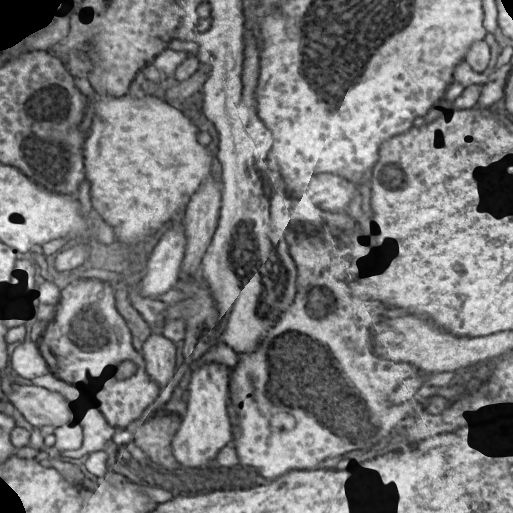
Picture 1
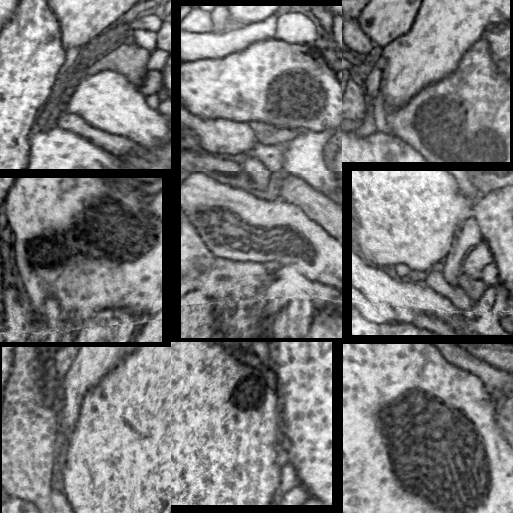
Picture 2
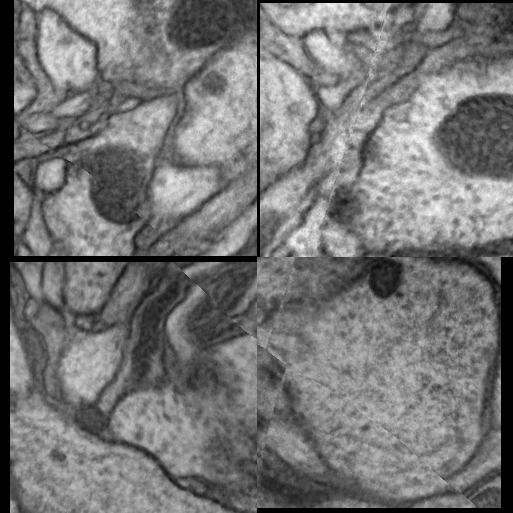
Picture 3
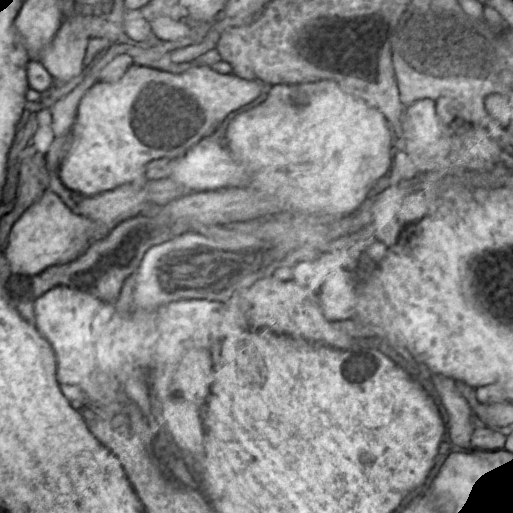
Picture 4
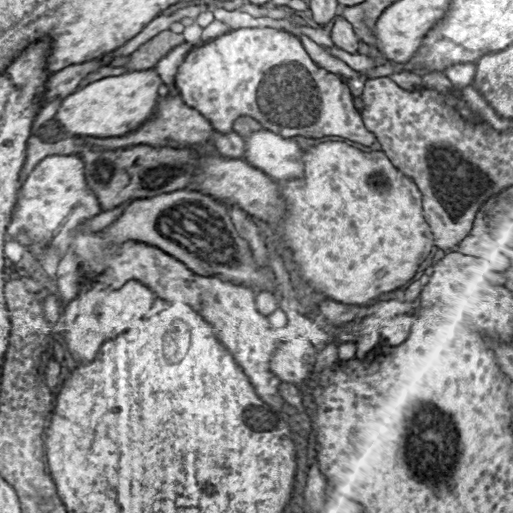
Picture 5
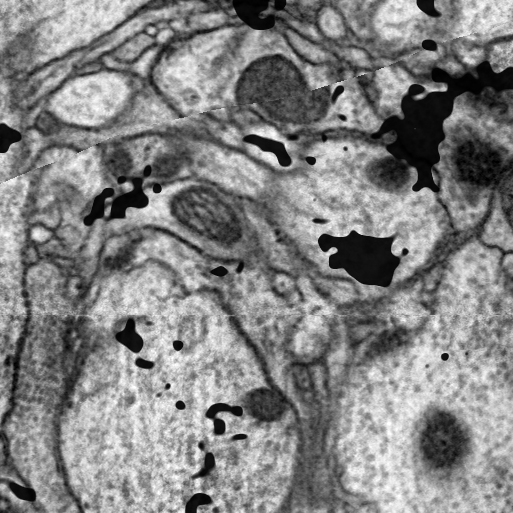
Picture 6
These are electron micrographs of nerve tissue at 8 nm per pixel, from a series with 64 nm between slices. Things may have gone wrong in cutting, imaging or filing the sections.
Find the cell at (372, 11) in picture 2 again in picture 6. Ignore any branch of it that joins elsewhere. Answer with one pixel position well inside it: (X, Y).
(408, 19)

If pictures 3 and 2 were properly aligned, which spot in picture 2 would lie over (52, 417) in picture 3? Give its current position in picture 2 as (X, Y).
(41, 80)

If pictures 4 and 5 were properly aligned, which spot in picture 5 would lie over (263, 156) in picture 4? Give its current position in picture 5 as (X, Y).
(328, 188)

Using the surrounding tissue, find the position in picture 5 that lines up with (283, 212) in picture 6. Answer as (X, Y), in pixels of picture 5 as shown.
(273, 221)

